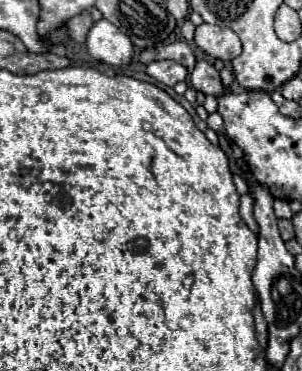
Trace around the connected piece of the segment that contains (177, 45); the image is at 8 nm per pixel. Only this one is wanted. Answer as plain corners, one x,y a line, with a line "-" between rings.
173,42
173,44
159,46
159,48
147,48
139,54
139,60
143,64
149,64
153,60
175,60
175,62
181,62
187,70
195,66
195,56
187,42

